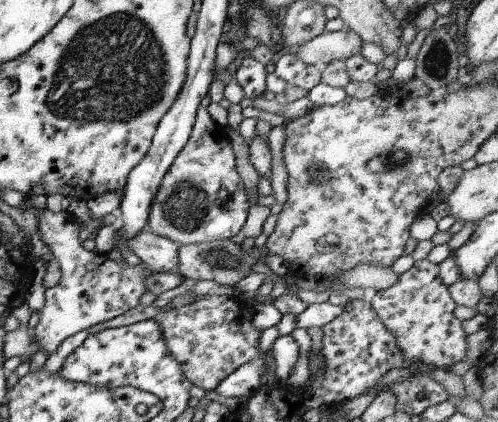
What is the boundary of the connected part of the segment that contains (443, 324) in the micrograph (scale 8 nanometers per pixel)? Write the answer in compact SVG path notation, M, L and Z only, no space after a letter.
M426 258L415 260L412 266L401 273L389 288L373 292L368 296L370 305L385 326L385 330L393 334L395 344L399 352L403 354L405 362L425 362L425 366L433 366L433 369L447 368L454 362L463 361L467 352L466 335L461 328L461 321L453 315L456 304L451 300L447 287L439 284L441 280L437 278L437 270L439 270L438 265L429 262Z

